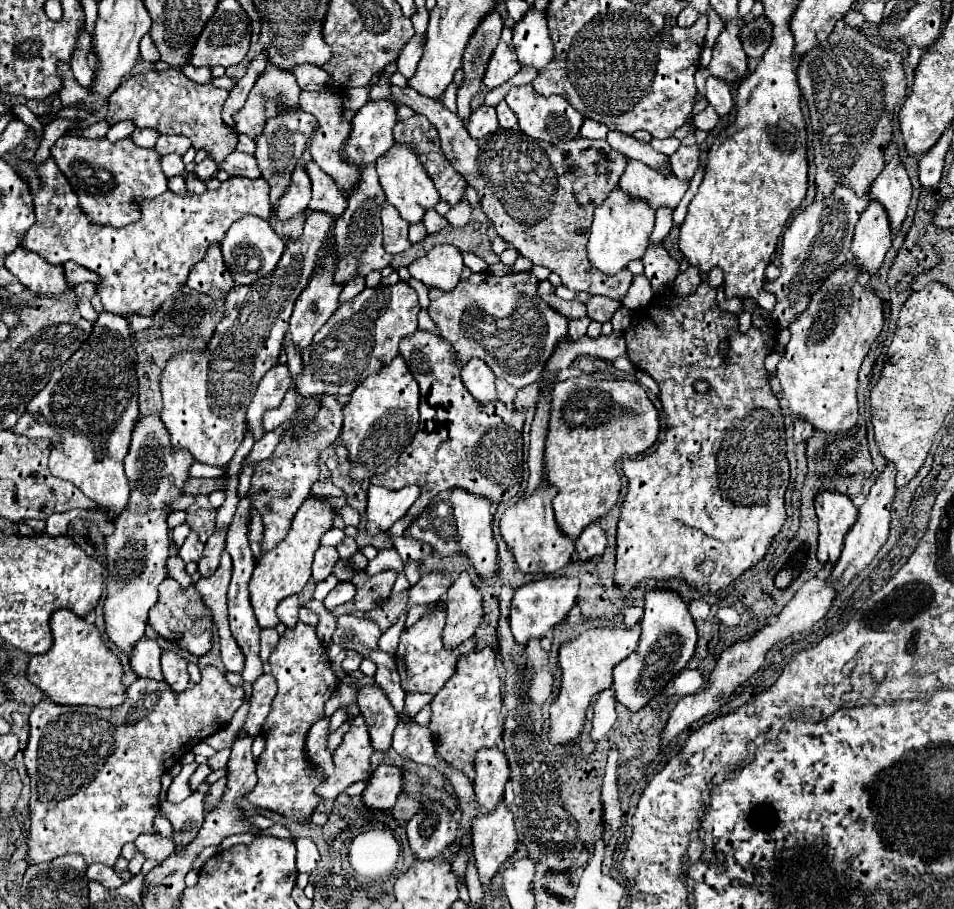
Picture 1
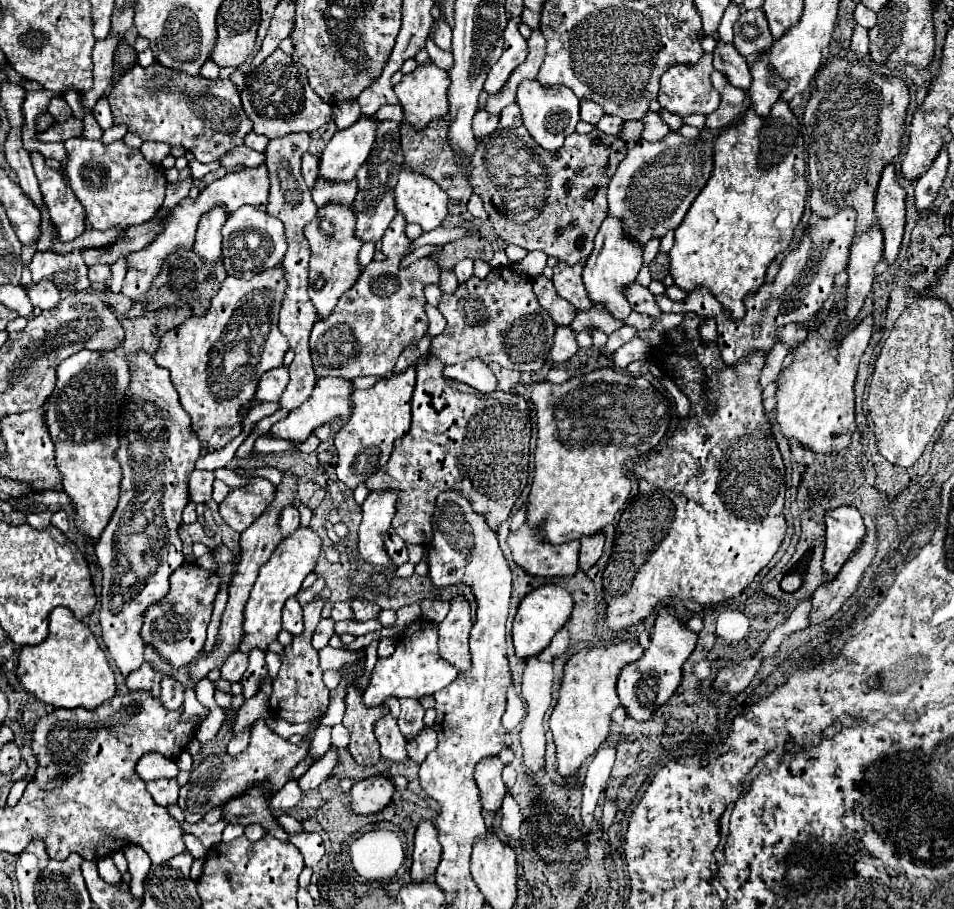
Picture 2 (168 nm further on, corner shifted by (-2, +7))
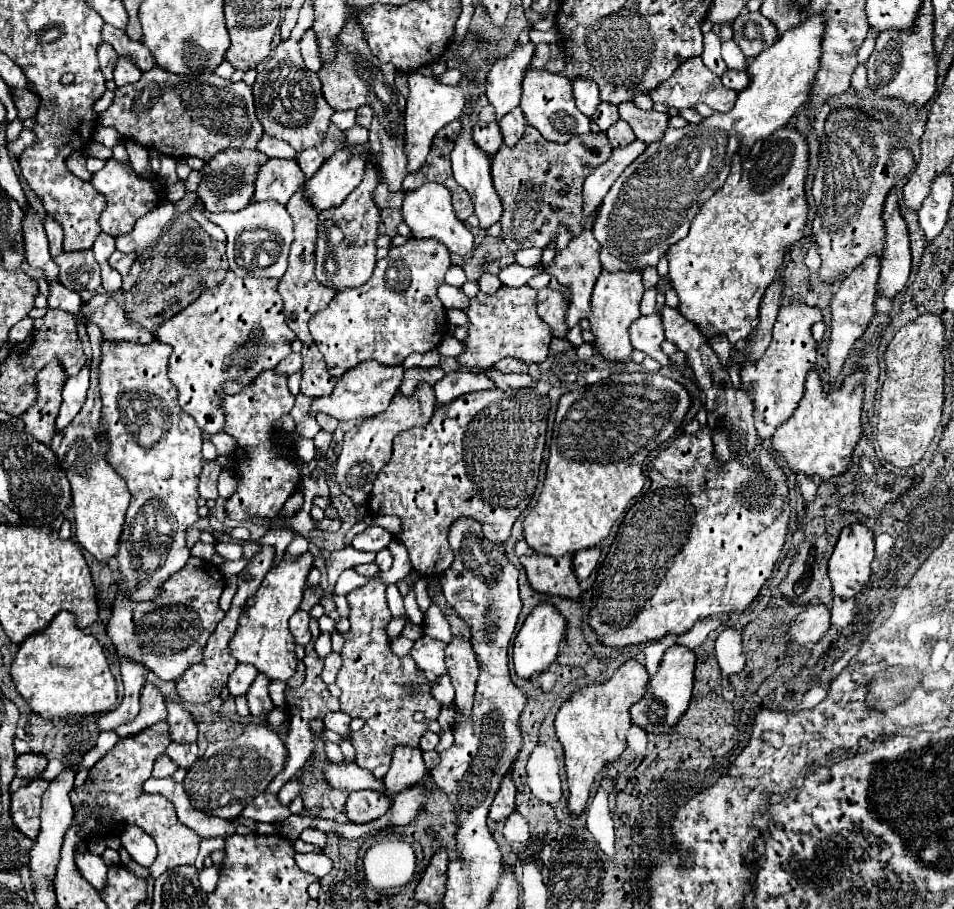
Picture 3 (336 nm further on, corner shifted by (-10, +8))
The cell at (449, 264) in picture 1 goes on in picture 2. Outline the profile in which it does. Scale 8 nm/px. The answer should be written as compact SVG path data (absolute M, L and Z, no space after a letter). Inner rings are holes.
M442 270L442 274L440 274L440 290L444 294L454 294L454 288L458 288L458 280L456 280L454 272Z

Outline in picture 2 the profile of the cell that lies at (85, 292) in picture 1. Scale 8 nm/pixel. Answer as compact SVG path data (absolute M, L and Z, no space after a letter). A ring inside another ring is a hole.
M94 264L88 272L88 278L92 282L108 282L110 280L110 266L108 264L106 266L104 264Z

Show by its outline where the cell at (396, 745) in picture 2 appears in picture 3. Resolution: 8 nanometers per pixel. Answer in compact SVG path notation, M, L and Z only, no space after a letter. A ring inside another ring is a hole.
M396 745L392 751L392 767L384 775L384 785L388 795L396 795L402 789L414 785L426 775L422 761L422 751L410 745Z

